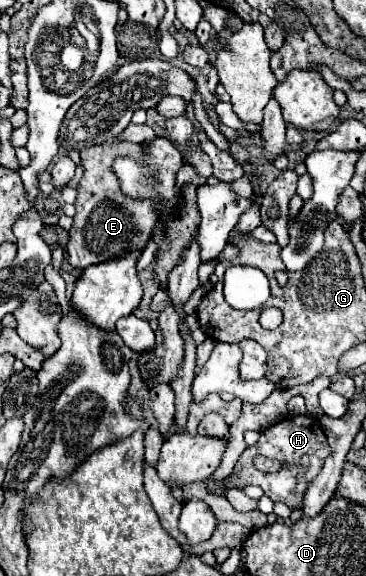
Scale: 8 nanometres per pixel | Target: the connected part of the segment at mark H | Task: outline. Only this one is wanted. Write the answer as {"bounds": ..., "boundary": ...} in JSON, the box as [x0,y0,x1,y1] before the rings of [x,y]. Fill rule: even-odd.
{"bounds":[226,415,330,509],"boundary":[[[310,415],[286,417],[286,419],[278,421],[276,425],[264,429],[258,443],[254,447],[248,447],[240,455],[240,459],[236,463],[238,466],[234,468],[232,475],[227,478],[226,485],[228,488],[238,489],[247,485],[262,487],[264,493],[272,501],[280,501],[280,503],[286,503],[290,509],[296,509],[296,507],[302,507],[307,483],[316,477],[316,473],[320,473],[320,469],[324,465],[324,459],[328,455],[330,455],[330,445],[326,441],[326,435],[324,435],[318,419],[314,419]],[[254,453],[262,453],[270,459],[278,459],[282,463],[282,468],[276,473],[264,473],[256,470],[255,467],[244,467],[244,465],[252,465]]]}

